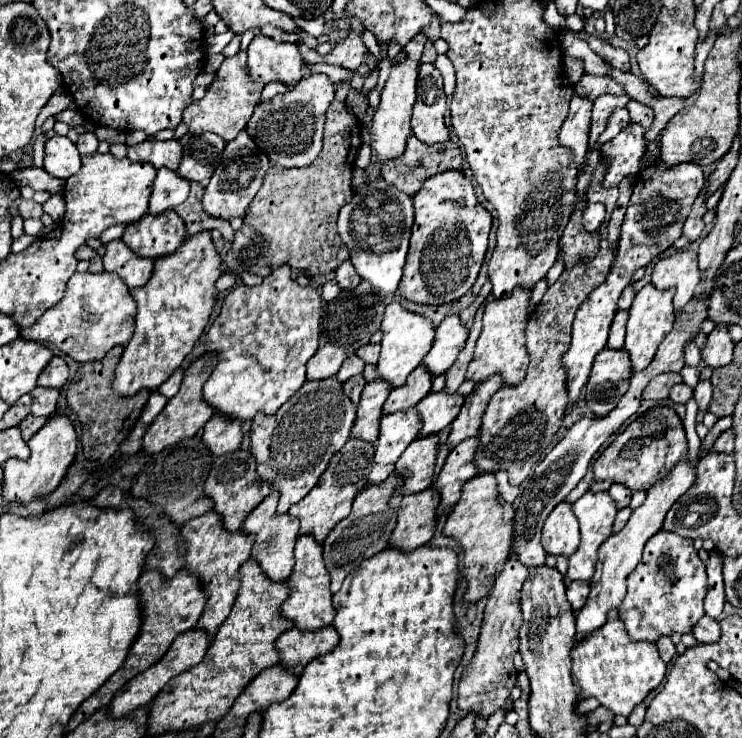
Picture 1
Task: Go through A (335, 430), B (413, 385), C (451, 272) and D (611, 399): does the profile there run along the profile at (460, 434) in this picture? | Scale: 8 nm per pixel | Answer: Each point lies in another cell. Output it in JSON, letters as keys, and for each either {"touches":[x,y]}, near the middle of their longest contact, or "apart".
{"A":"apart","B":"apart","C":"apart","D":"apart"}

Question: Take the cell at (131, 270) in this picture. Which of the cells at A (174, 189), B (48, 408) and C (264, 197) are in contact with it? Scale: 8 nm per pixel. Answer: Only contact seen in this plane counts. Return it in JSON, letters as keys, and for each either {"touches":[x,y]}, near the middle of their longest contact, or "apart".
{"A":"apart","B":"apart","C":"apart"}

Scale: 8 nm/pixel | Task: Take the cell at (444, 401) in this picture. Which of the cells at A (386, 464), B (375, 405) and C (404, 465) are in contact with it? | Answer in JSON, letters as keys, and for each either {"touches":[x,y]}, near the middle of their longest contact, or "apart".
{"A":{"touches":[420,421]},"B":"apart","C":{"touches":[427,435]}}

